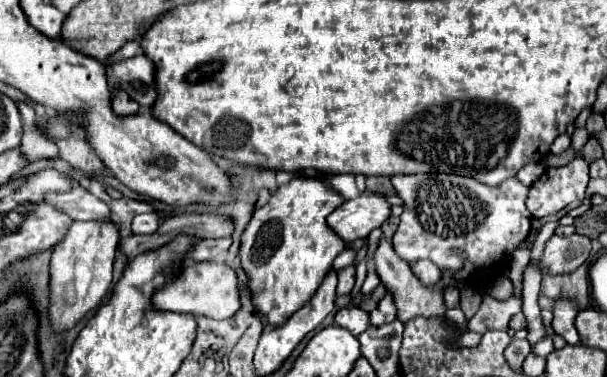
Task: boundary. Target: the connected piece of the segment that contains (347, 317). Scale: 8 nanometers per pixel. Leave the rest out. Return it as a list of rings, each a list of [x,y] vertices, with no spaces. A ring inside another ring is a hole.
[[[344,307],[336,313],[336,325],[348,329],[352,335],[360,335],[370,327],[370,317],[360,307]]]

